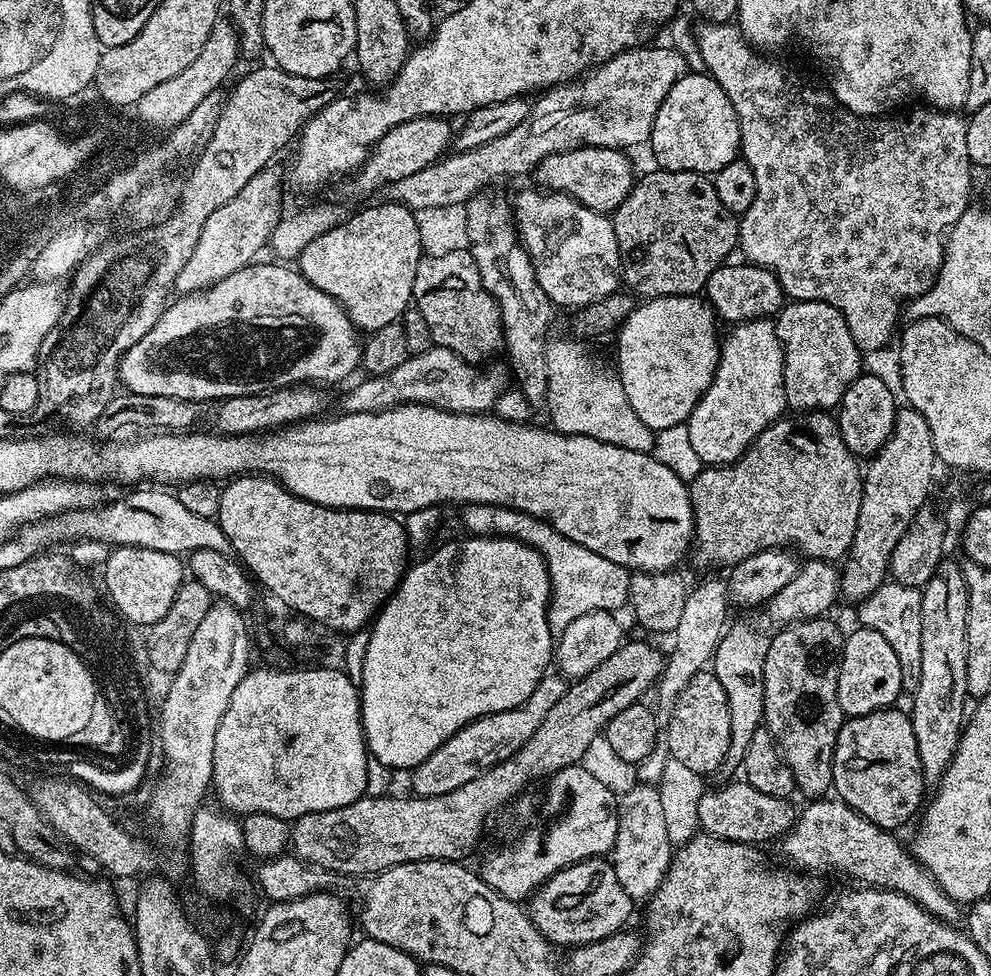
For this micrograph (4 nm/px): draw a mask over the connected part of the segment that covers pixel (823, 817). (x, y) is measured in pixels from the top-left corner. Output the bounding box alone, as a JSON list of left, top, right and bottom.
[778,798,961,926]

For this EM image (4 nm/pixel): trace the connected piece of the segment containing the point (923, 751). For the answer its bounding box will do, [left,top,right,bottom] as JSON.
[910,563,969,786]

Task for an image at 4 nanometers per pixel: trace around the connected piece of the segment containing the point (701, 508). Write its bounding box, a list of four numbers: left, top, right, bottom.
[688,410,864,570]

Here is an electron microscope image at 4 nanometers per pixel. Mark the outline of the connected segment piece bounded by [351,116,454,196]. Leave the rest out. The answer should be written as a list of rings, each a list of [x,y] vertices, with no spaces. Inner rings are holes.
[[[415,116],[410,122],[402,122],[394,126],[376,143],[362,167],[351,177],[352,192],[356,196],[368,196],[371,192],[379,193],[390,182],[398,182],[398,178],[406,178],[409,174],[418,174],[418,170],[426,170],[449,151],[454,135],[454,128],[447,119],[438,116]]]

